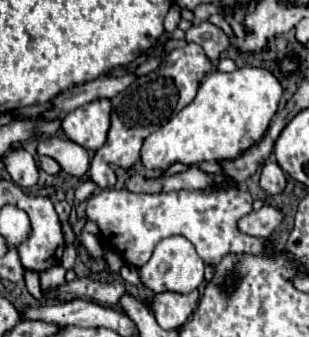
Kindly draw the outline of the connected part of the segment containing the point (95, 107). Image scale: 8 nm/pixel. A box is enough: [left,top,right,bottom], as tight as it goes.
[62,98,112,150]

